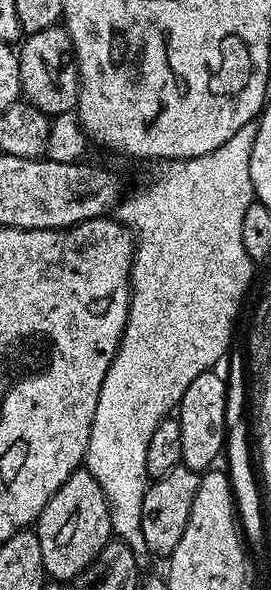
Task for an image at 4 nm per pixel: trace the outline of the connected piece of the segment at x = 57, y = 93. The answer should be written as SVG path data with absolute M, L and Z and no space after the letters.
M63 24L46 27L46 31L27 34L19 46L18 56L23 100L49 115L75 110L80 94L80 73L76 70L76 52L72 40Z

